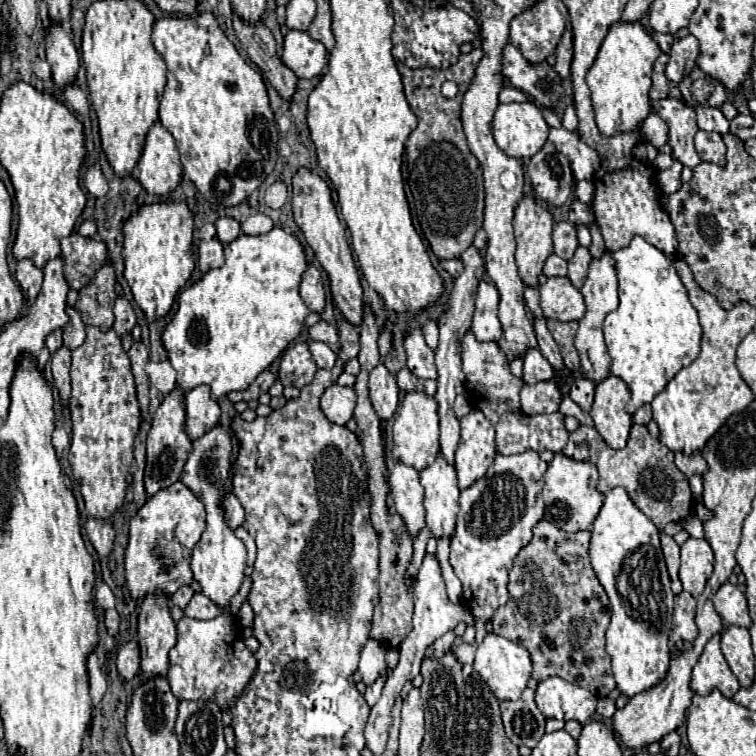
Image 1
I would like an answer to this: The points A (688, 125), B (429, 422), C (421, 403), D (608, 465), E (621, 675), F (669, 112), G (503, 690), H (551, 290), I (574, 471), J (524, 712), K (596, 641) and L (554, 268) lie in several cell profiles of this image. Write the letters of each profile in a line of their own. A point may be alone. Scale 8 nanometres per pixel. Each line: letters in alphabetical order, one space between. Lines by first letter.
A F
B C
D
E
G
H
I
J
K
L

